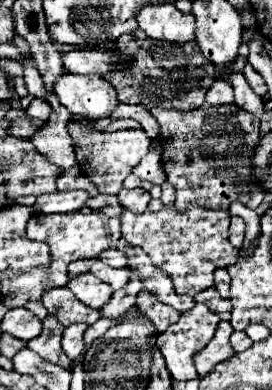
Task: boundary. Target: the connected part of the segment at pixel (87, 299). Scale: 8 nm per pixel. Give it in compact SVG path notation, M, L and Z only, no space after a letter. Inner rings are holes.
M83 272L83 274L73 276L73 278L69 280L67 288L69 288L83 304L87 304L87 306L91 306L91 308L97 308L97 310L99 310L101 304L105 304L105 300L109 300L109 296L113 294L113 290L111 290L105 282L97 280L91 272Z

